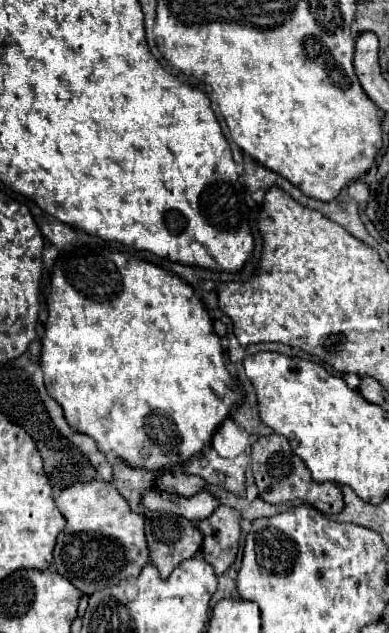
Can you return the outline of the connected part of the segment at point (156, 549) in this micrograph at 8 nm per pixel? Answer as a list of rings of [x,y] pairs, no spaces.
[[[170,512],[146,516],[146,538],[150,560],[164,580],[182,560],[194,558],[202,548],[202,532],[190,520]]]

